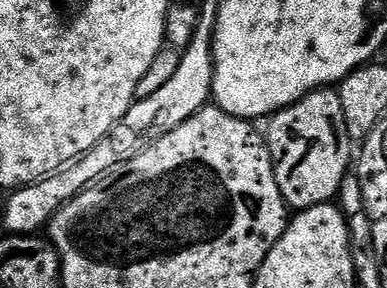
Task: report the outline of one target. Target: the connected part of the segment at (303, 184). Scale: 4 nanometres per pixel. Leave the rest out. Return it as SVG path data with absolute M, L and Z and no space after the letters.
M333 87L316 89L300 97L294 105L272 114L267 124L275 183L279 183L285 204L293 211L330 204L340 193L343 179L350 176L351 162L355 157L355 142L347 135L340 92Z

